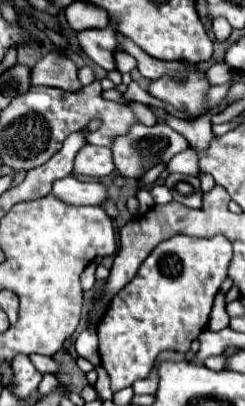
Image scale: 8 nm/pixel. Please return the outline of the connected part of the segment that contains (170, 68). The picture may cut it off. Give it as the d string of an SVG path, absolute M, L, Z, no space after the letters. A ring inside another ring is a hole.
M124 40L124 48L130 56L134 56L138 60L138 70L144 78L148 80L158 80L160 76L172 76L174 80L182 80L184 78L184 66L182 62L162 62L156 60L152 56L148 56L146 52L142 52L132 40Z

